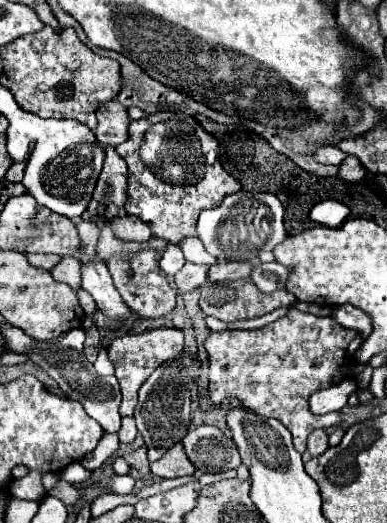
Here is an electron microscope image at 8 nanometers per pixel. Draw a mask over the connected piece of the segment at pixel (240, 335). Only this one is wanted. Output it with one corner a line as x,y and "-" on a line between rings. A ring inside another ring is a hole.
295,307
289,313
261,329
253,331
223,331
223,333
209,333
203,339
203,347
209,355
209,401
219,405
221,401
239,399
245,409
263,417
279,419
293,435
295,449
303,455
307,451
307,437
311,431
319,427
337,427
339,413
331,415
313,415
309,411
309,395
313,391
331,387
331,377
335,373
351,373
351,363
347,359
347,345
355,339
355,331
339,325
331,317
317,317
313,313
301,313

